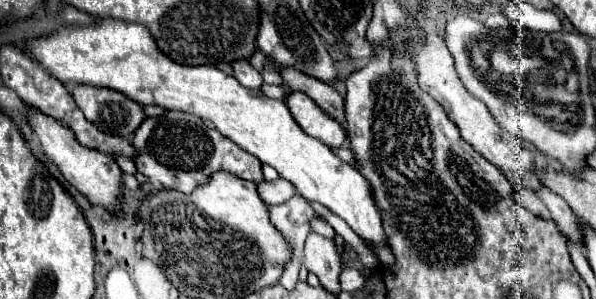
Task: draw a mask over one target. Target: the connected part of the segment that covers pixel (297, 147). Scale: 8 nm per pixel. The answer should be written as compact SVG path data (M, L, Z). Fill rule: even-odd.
M97 18L95 26L83 28L69 24L49 38L31 40L29 56L61 82L73 80L119 90L139 104L157 104L167 110L191 112L213 122L223 136L257 156L263 164L273 166L303 198L319 202L335 216L343 218L363 242L387 246L387 234L371 182L367 182L355 166L343 162L327 144L305 134L299 124L295 124L283 100L273 100L261 90L245 88L235 76L227 76L215 66L183 66L171 62L171 58L155 46L147 26L113 18Z

